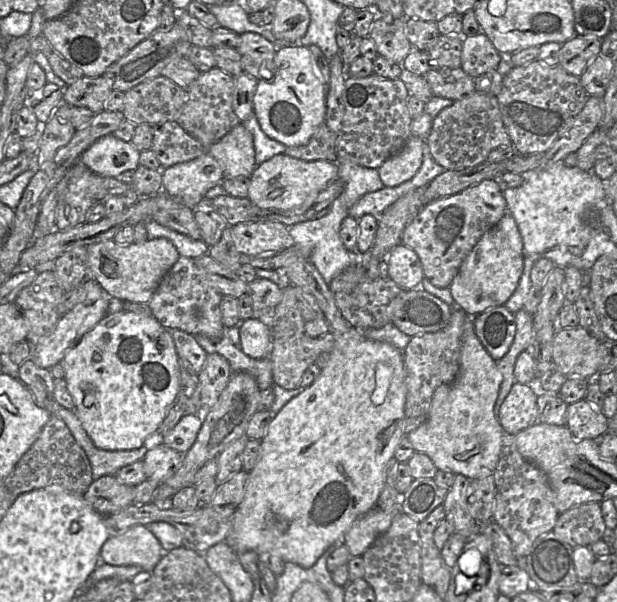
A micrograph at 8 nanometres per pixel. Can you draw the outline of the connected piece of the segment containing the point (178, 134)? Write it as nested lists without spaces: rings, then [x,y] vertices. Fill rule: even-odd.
[[[175,120],[151,126],[153,130],[151,150],[163,168],[193,160],[207,152],[207,149]]]

